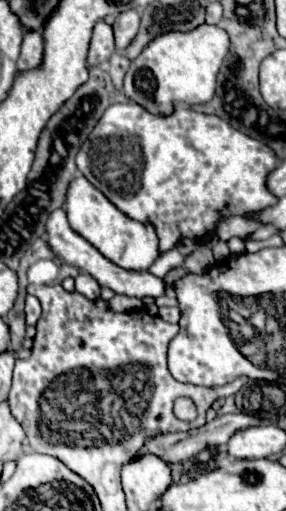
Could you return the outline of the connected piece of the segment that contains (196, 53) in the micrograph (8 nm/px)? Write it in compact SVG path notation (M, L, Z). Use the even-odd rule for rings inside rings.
M202 24L192 32L168 32L158 36L132 60L124 78L124 94L144 110L162 116L172 114L174 104L206 104L216 92L216 78L228 54L228 46L228 34L220 26L210 24Z

